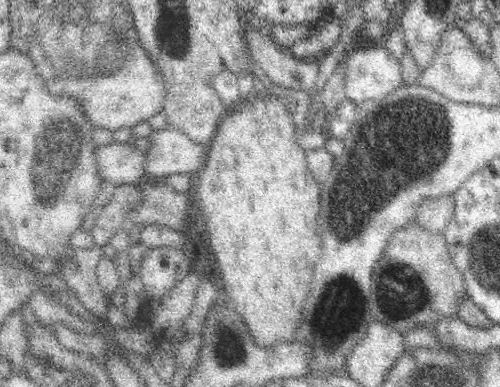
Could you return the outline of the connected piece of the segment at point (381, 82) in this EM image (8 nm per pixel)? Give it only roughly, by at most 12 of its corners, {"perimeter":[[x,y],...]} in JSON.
{"perimeter":[[383,47],[356,49],[345,94],[358,105],[402,85],[400,61]]}

